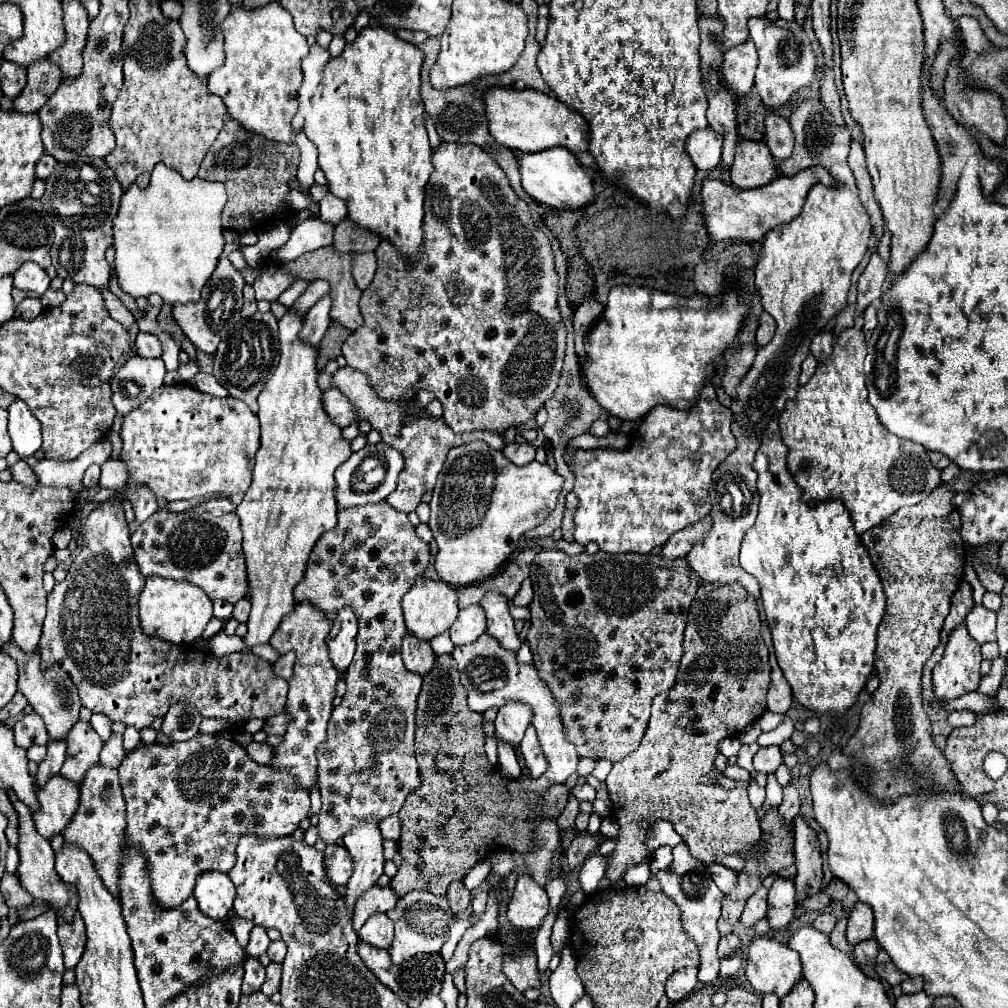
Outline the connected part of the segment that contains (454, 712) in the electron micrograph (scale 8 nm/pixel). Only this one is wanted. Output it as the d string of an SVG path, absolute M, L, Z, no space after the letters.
M443 654L443 656L437 656L435 660L435 666L423 676L423 686L421 686L421 692L419 692L419 700L417 700L417 738L415 738L415 758L419 762L419 778L421 778L421 786L415 788L403 808L399 810L399 818L403 822L403 830L401 830L401 838L399 838L399 852L403 856L403 862L395 874L395 878L391 878L391 890L401 898L405 896L407 892L411 890L427 890L435 896L445 896L447 892L447 886L455 880L463 880L465 874L481 860L485 860L487 856L491 856L493 852L497 850L503 850L503 848L511 848L511 850L517 850L517 852L527 852L531 850L533 846L533 834L531 834L531 824L535 820L535 810L541 810L543 816L549 816L549 818L557 818L565 804L567 804L567 796L569 796L569 788L563 784L563 786L551 786L551 790L547 790L547 794L527 794L523 790L519 790L519 784L515 782L515 788L511 786L513 782L511 780L505 780L499 772L497 772L497 766L489 764L487 756L485 756L485 750L483 750L483 742L485 742L485 734L481 730L481 724L483 724L483 714L479 712L473 712L469 706L467 706L467 690L463 688L463 684L459 682L459 670L457 670L457 664L453 660L451 654Z

